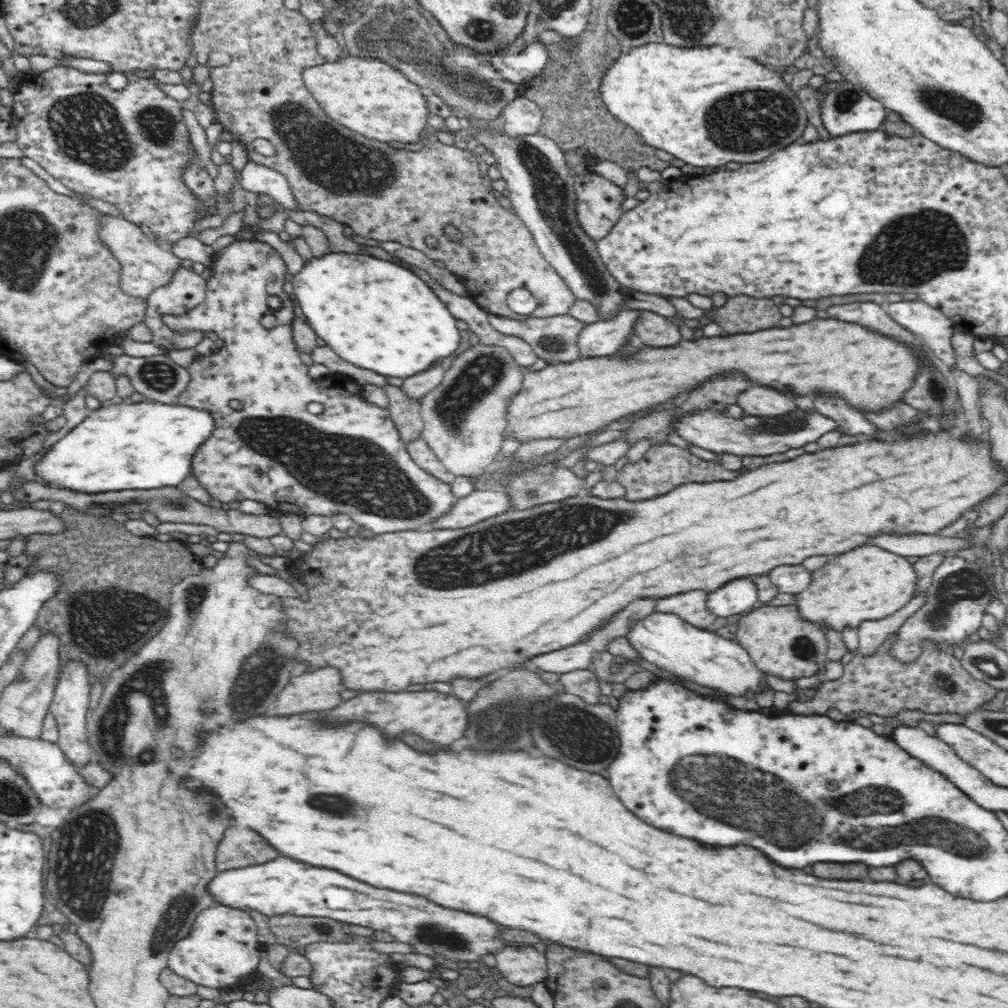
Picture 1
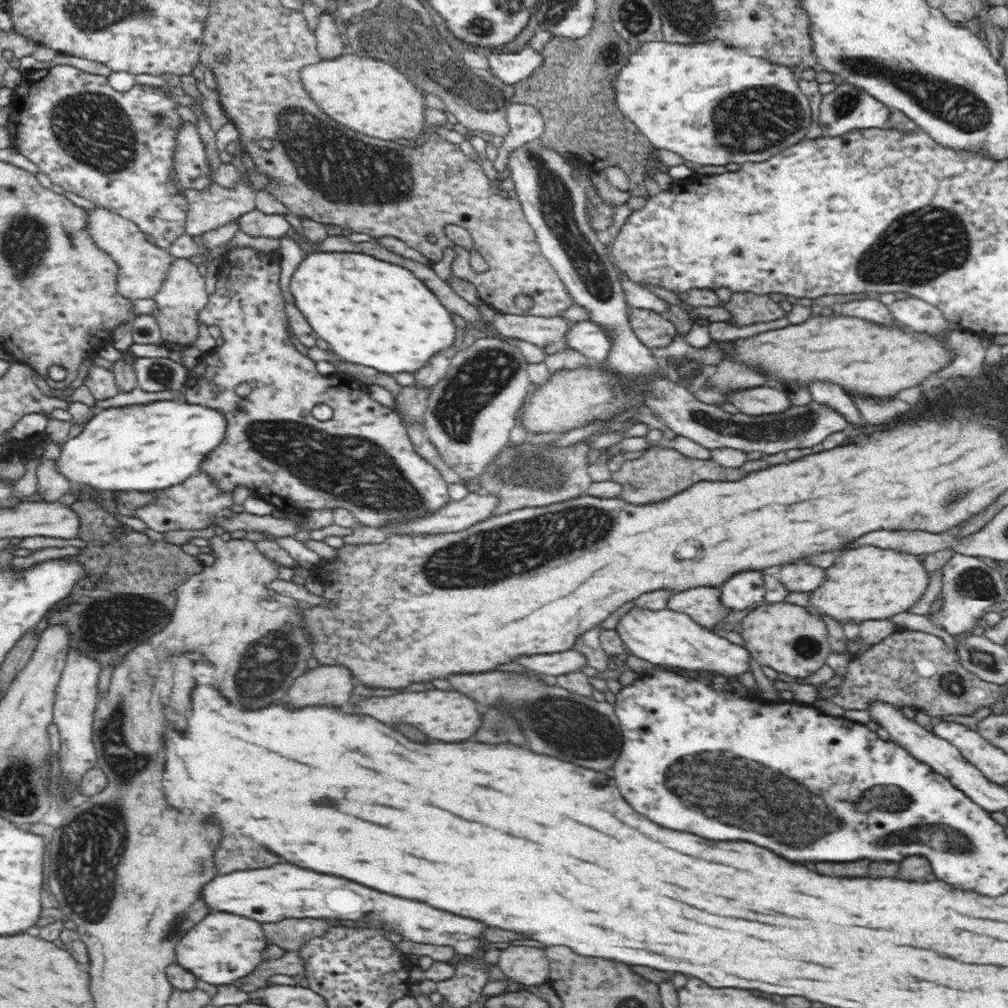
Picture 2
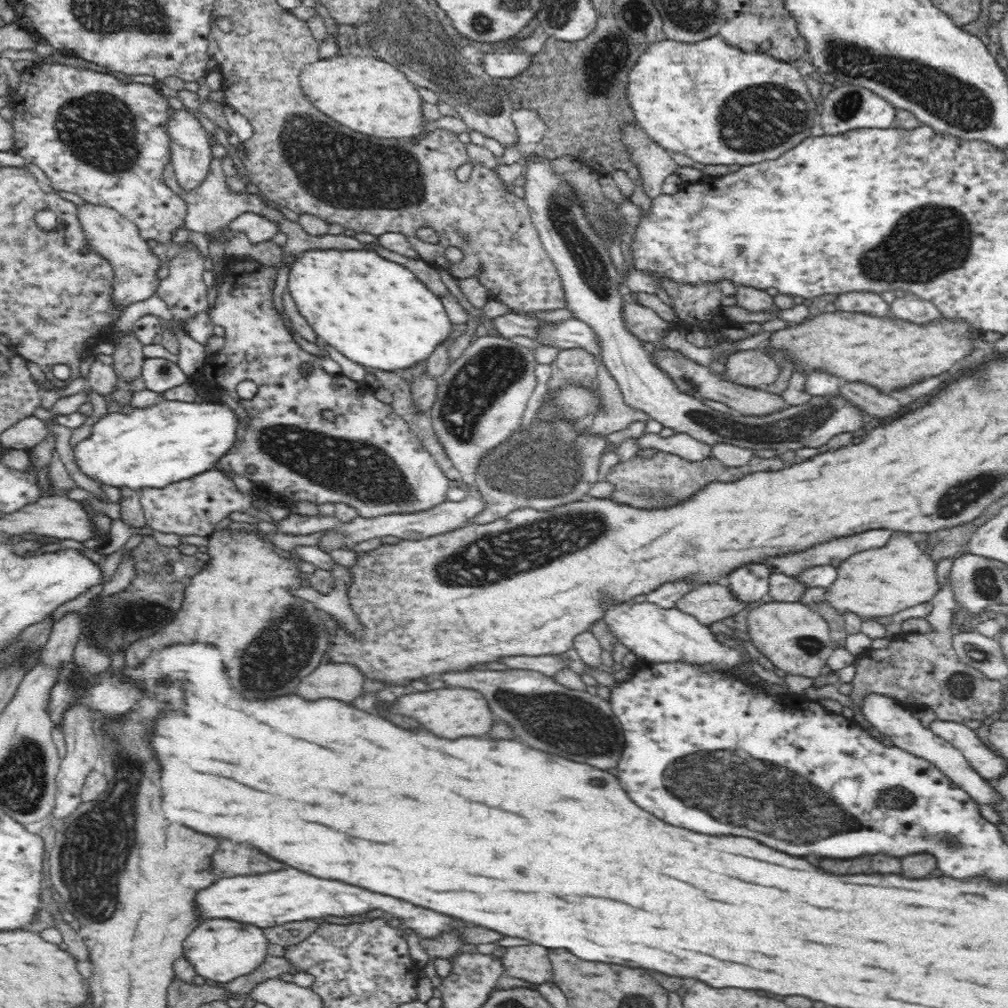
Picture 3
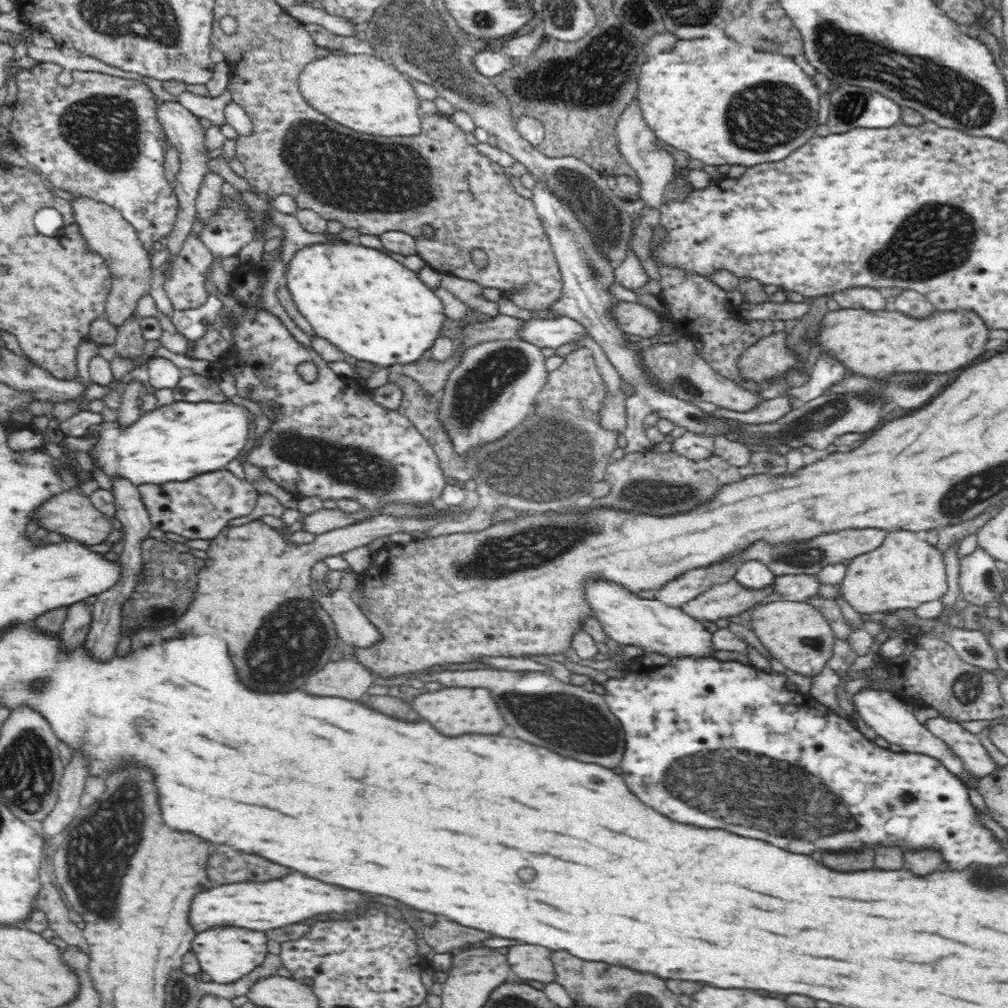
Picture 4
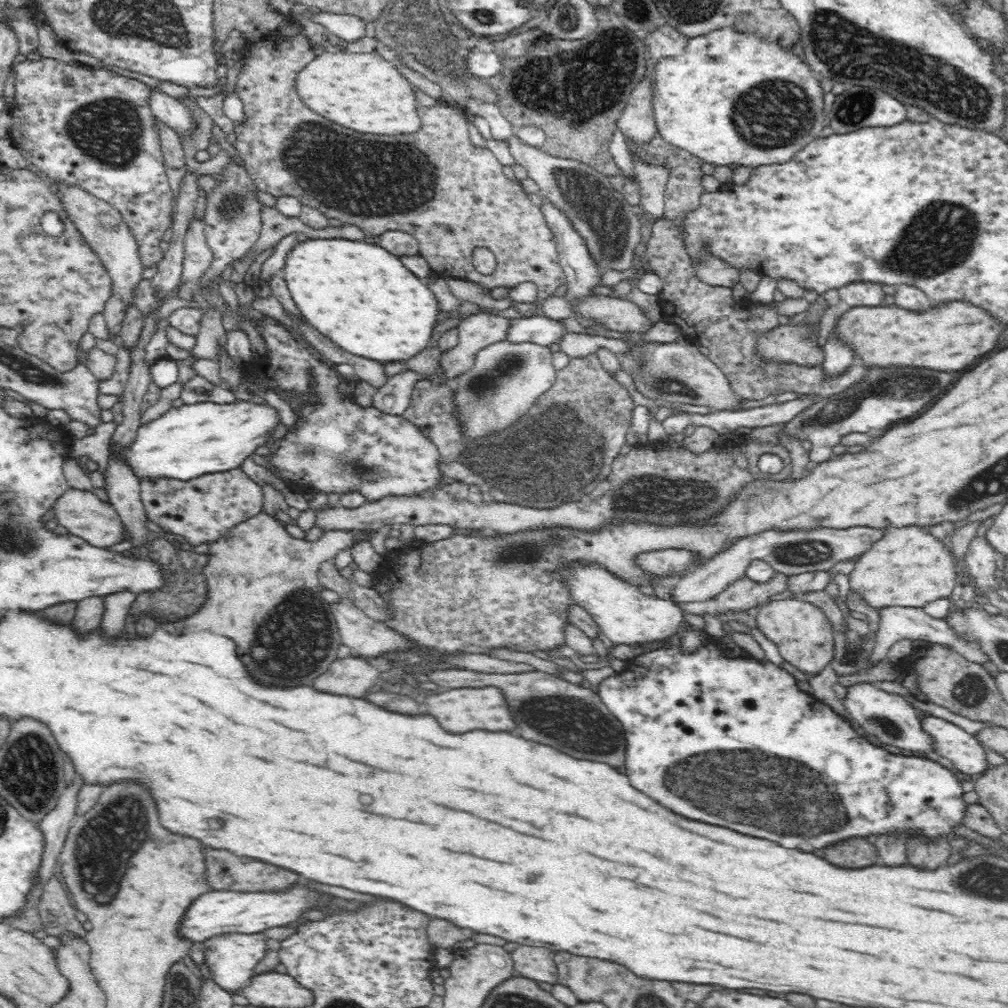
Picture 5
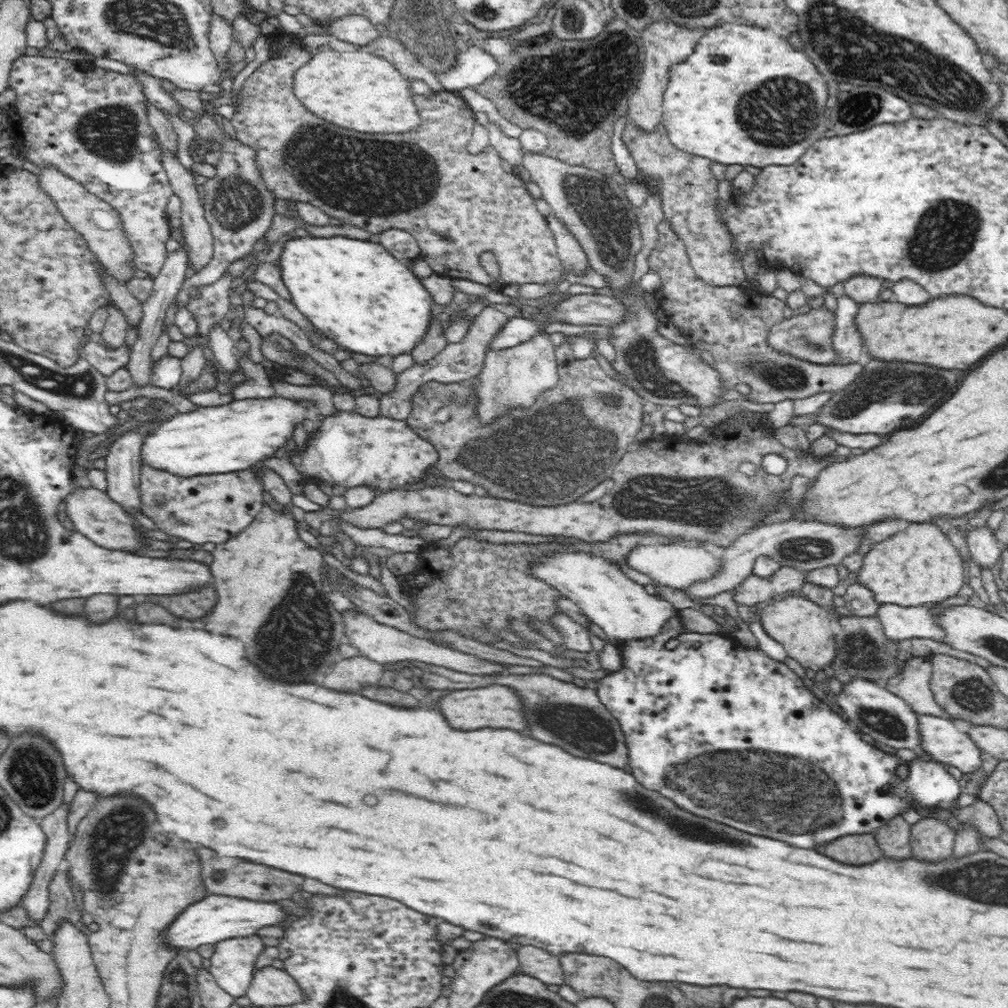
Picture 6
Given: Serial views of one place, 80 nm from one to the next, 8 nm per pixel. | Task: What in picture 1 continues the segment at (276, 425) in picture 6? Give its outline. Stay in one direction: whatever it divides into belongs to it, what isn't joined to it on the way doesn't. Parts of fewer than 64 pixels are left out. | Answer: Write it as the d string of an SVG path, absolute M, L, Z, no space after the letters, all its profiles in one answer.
M148 400L139 404L119 401L105 403L99 410L89 412L82 424L78 424L70 434L54 444L54 448L38 462L36 476L42 478L46 484L88 494L177 487L186 477L192 476L191 460L195 455L194 450L203 445L196 442L207 441L215 429L210 426L215 426L215 420L208 411L179 404L164 405L164 402Z

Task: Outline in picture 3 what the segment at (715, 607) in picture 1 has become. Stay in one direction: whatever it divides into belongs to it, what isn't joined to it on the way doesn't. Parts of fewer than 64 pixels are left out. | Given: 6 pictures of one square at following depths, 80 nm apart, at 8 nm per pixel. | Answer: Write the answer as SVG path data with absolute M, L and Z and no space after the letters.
M750 562L740 566L729 576L729 589L744 602L756 602L769 593L769 576L771 570L766 564Z

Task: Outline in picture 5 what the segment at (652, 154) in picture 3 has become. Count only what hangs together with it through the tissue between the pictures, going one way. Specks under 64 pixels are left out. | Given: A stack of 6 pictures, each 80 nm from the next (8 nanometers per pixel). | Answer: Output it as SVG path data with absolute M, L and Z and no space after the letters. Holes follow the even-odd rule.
M644 80L630 93L626 106L618 118L617 128L634 143L653 140L657 127L652 114L648 114L648 94L644 94ZM634 160L636 180L640 185L639 208L653 220L662 218L665 208L666 180L669 176L669 168L663 166L649 166Z

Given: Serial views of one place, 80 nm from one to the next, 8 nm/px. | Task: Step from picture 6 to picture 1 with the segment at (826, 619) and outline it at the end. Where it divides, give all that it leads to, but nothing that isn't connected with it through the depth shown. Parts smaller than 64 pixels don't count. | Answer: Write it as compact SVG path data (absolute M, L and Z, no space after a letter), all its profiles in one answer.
M763 605L744 616L738 624L735 641L742 646L763 673L770 673L780 679L792 681L798 678L814 676L827 658L828 640L825 631L816 623L800 618L798 607Z

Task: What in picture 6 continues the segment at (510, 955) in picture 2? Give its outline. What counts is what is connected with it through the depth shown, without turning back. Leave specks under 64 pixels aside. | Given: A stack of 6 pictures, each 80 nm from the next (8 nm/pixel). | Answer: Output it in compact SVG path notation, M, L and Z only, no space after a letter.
M520 946L517 950L519 958L518 972L534 976L544 984L565 984L564 974L560 974L560 960L546 950L534 946Z

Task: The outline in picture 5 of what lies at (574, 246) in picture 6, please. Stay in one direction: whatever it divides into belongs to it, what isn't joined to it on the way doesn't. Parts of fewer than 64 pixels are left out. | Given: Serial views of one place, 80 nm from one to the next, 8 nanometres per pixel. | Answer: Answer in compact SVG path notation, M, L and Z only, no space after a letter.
M548 201L545 202L541 208L544 214L545 221L547 222L548 228L553 232L553 237L557 246L557 255L559 258L560 267L566 274L566 284L564 290L560 293L552 295L543 301L543 310L546 314L553 319L570 318L572 316L572 309L570 304L576 300L576 298L584 298L584 296L591 296L590 290L594 286L600 284L600 276L603 270L595 262L584 239L576 233L572 223L568 221L568 217L564 215L558 208L555 208Z

